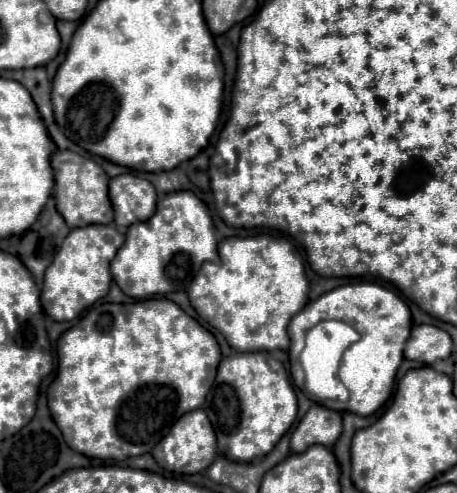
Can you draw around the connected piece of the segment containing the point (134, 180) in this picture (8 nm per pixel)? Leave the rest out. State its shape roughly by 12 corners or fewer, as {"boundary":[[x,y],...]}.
{"boundary":[[135,174],[111,178],[115,224],[155,214],[155,188]]}

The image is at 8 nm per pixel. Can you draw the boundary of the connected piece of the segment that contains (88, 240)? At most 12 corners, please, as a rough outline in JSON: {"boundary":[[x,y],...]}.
{"boundary":[[115,226],[75,228],[45,270],[49,318],[78,318],[111,286]]}

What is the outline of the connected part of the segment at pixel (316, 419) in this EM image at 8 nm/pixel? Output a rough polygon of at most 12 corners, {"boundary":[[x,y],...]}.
{"boundary":[[313,404],[291,436],[291,452],[333,448],[341,414]]}

